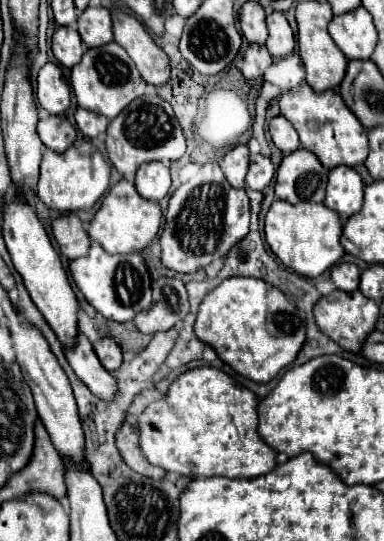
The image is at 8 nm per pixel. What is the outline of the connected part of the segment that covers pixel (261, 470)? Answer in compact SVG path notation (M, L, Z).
M215 367L189 369L173 381L165 401L151 403L139 419L139 445L151 465L185 477L259 477L275 469L277 451L257 433L257 405L253 391Z

